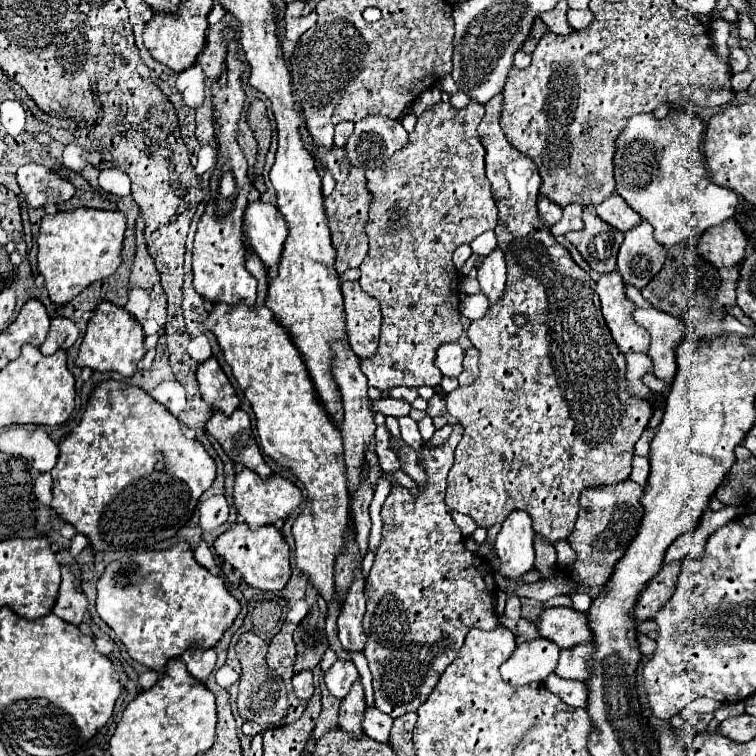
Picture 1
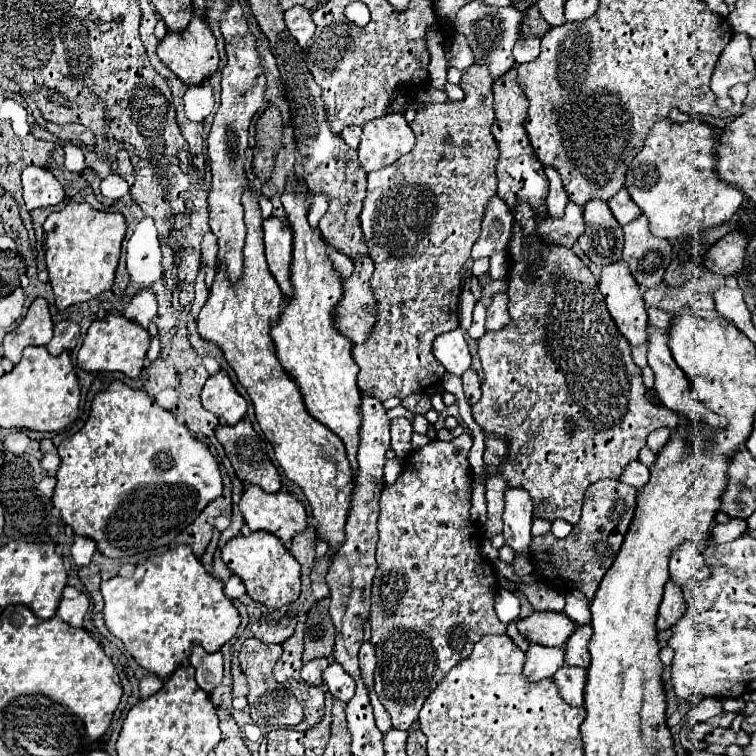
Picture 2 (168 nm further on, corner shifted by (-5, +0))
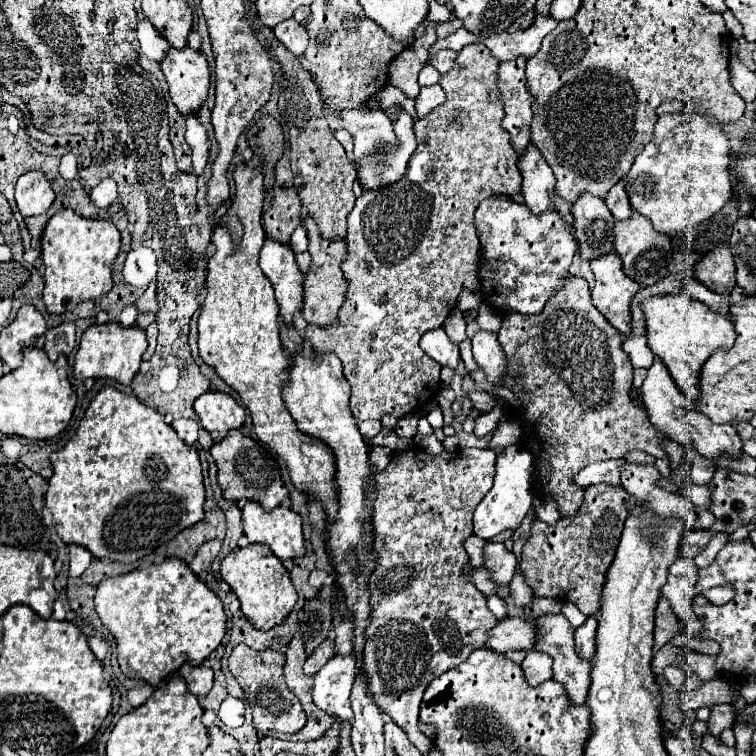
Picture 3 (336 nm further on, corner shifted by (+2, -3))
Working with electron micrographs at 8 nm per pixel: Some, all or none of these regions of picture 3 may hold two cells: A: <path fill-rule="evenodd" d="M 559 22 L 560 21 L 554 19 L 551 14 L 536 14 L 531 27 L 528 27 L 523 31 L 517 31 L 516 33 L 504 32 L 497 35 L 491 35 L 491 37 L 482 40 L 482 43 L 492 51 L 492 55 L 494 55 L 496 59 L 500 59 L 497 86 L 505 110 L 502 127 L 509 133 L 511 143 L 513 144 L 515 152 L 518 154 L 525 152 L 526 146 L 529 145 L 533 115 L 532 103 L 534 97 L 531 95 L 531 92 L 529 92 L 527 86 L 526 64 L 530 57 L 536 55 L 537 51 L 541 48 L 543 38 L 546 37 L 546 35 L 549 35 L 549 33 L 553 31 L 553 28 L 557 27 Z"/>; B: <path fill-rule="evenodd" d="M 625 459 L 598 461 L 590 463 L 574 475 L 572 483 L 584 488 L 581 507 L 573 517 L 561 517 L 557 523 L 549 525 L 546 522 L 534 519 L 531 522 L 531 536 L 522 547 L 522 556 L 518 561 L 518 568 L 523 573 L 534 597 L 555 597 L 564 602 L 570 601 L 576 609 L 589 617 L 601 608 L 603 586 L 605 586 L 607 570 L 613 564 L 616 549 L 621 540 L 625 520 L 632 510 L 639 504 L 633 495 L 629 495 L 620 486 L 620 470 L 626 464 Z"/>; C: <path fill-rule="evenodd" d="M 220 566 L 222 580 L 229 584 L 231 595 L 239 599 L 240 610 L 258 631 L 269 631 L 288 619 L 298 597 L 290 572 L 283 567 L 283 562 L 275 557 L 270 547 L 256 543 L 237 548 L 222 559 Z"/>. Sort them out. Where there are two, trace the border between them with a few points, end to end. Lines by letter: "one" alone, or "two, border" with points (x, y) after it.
A: two, border (527, 60), (520, 55), (500, 62)
B: two, border (619, 486), (609, 482), (599, 482), (583, 487)
C: one

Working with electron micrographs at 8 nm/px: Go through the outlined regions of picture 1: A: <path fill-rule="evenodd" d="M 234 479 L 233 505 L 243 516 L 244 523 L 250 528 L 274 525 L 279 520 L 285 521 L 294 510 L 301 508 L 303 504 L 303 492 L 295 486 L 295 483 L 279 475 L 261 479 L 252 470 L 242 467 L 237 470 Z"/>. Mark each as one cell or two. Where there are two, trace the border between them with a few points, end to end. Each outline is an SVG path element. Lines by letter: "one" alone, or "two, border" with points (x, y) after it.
A: one

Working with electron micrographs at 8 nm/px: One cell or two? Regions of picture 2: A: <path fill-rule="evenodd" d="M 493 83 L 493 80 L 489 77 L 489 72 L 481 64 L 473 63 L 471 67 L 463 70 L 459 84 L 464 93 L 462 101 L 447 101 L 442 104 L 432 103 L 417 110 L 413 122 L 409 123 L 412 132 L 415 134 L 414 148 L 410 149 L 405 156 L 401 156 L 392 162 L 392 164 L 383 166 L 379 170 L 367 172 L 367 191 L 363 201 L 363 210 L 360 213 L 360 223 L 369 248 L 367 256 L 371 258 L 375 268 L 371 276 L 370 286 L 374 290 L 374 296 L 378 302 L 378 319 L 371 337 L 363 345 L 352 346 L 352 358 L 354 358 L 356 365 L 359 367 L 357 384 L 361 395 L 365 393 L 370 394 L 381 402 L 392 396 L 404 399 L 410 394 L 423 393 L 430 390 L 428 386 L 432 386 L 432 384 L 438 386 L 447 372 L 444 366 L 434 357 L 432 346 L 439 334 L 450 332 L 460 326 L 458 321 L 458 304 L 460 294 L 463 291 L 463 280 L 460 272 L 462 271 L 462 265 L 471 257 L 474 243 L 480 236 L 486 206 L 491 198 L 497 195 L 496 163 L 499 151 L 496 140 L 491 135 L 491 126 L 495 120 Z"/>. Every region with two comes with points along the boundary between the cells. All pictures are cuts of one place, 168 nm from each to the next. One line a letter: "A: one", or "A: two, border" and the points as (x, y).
A: one

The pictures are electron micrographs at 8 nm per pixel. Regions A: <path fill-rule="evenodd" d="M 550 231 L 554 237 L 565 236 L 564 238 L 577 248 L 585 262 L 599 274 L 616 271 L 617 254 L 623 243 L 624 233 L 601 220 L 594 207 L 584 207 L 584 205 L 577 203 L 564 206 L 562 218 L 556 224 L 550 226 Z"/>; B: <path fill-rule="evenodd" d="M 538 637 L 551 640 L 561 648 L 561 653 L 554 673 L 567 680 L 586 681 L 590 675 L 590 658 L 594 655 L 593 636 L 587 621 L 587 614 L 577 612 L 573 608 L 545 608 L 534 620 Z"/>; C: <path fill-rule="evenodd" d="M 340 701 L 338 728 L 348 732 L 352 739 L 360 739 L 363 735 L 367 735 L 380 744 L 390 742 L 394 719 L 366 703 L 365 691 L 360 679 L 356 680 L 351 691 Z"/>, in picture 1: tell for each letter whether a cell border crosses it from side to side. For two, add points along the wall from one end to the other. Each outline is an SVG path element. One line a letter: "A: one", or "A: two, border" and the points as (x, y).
A: two, border (584, 207), (581, 215), (582, 228), (567, 231), (563, 235)
B: two, border (591, 643), (577, 644), (561, 649)
C: two, border (368, 705), (365, 708), (361, 722), (365, 734)

